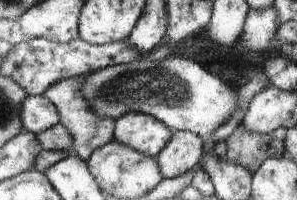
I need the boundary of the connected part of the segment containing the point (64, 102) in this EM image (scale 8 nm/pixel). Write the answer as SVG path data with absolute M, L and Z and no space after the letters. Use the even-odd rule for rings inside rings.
M87 76L65 79L51 85L44 94L49 101L53 102L53 105L57 106L61 115L61 123L69 129L69 133L75 139L73 141L73 149L75 149L73 154L87 162L97 149L116 139L116 121L109 119L109 117L101 117L93 109L93 105L89 105L89 99L85 97L85 83L87 83Z

